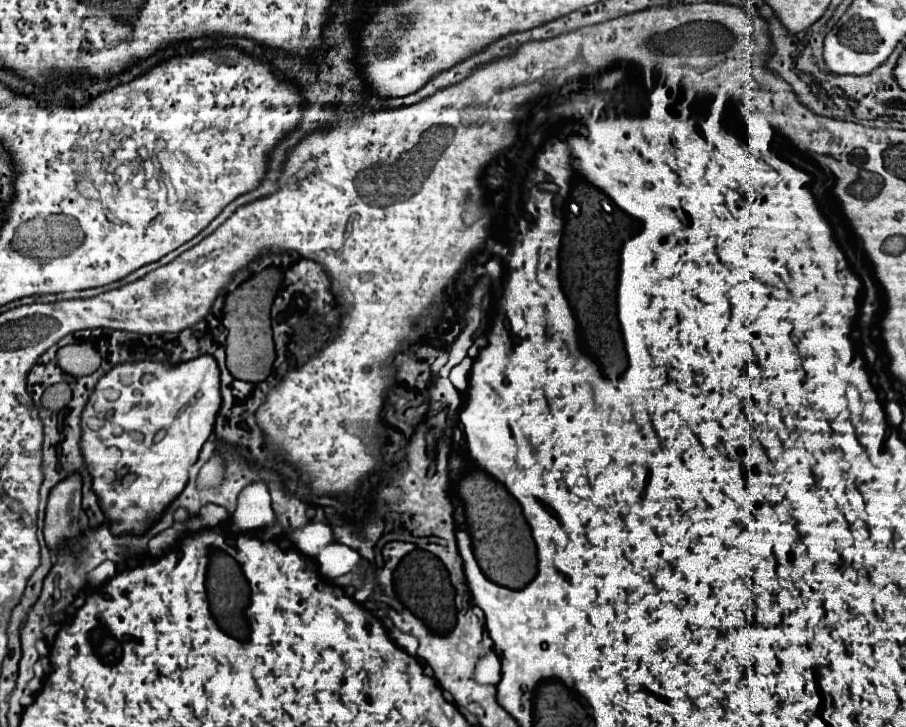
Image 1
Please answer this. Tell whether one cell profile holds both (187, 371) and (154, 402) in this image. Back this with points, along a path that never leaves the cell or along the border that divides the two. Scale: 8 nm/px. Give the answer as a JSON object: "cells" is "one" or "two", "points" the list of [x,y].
{"cells":"one","points":[[157,389]]}

